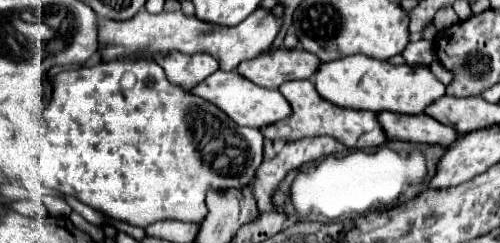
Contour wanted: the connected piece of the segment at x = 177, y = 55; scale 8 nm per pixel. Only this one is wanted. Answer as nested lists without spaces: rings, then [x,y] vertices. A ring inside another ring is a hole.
[[[170,51],[168,55],[160,55],[156,63],[164,69],[168,81],[184,89],[192,89],[196,83],[218,71],[218,63],[212,55],[184,55],[180,51]]]

